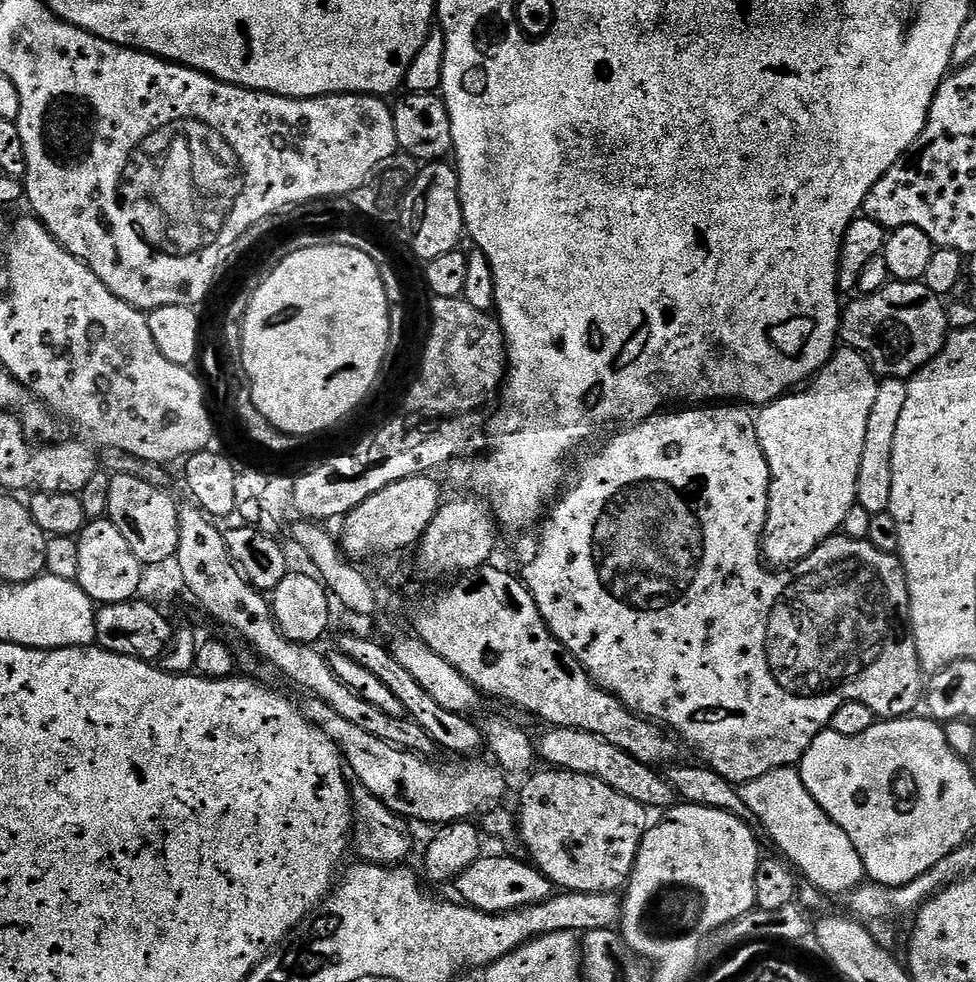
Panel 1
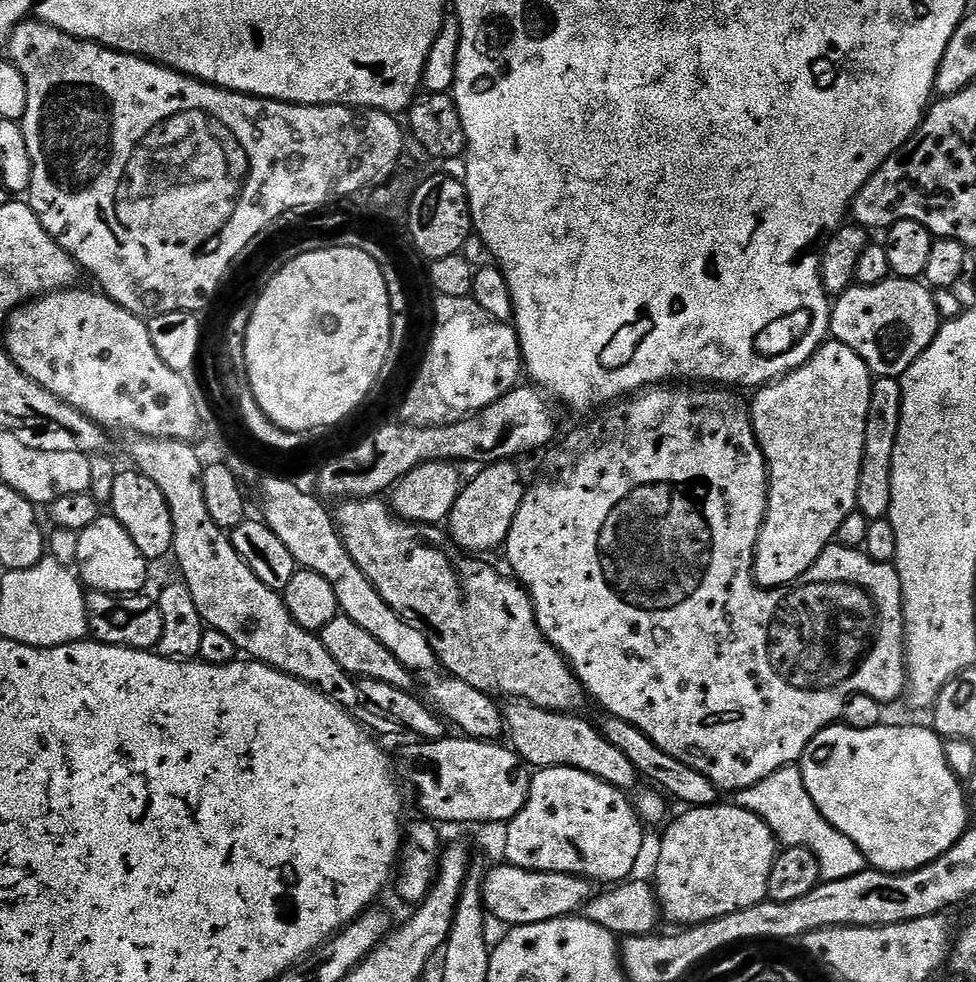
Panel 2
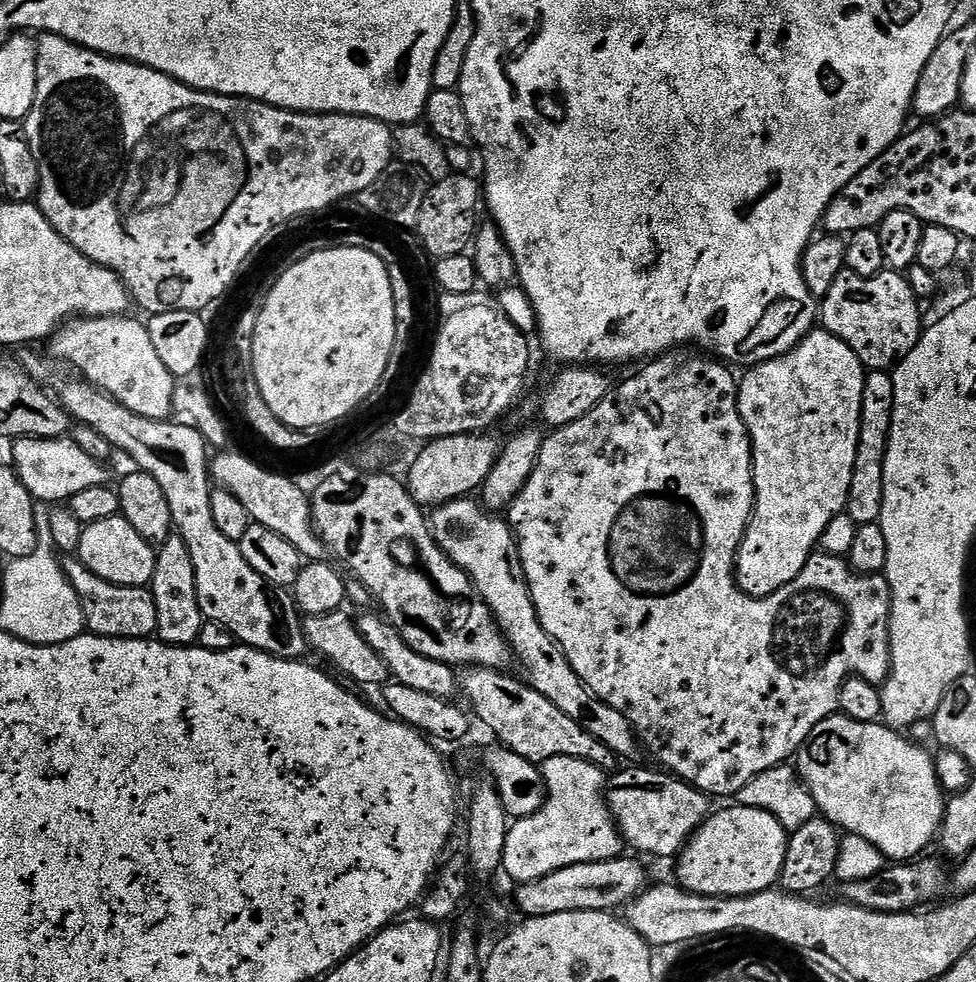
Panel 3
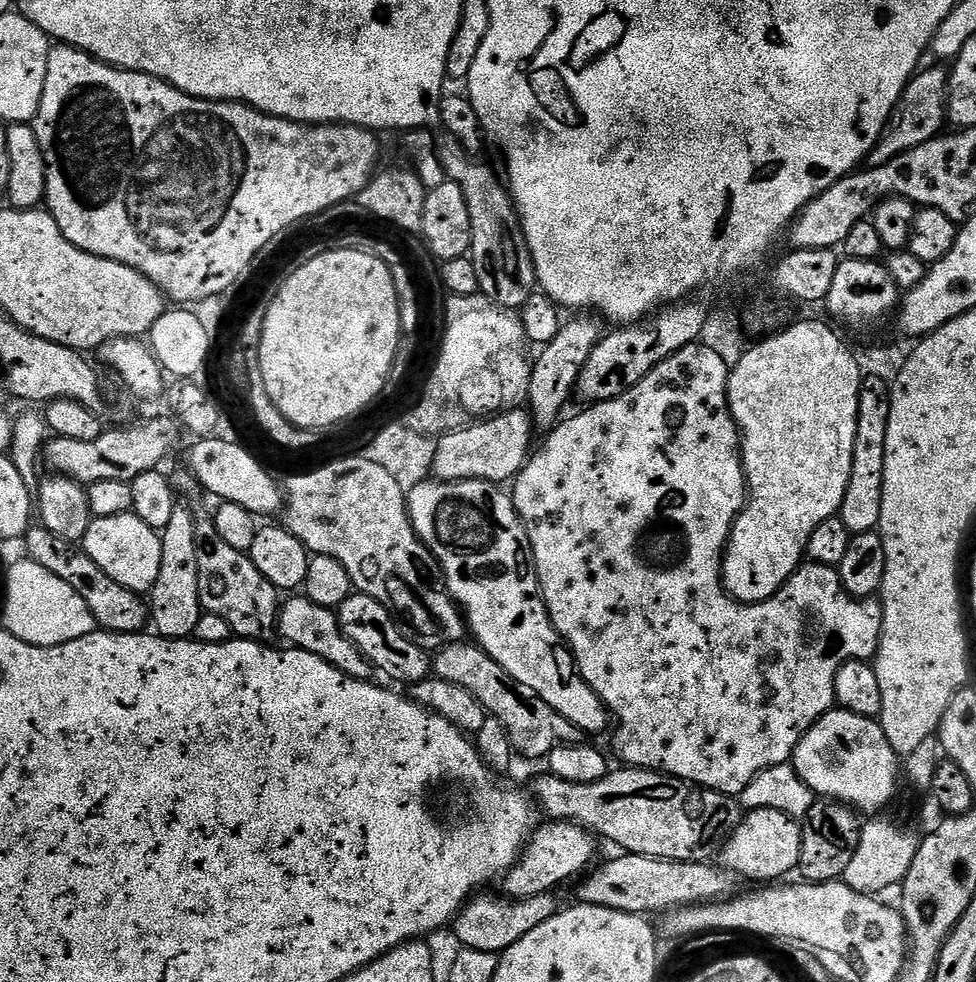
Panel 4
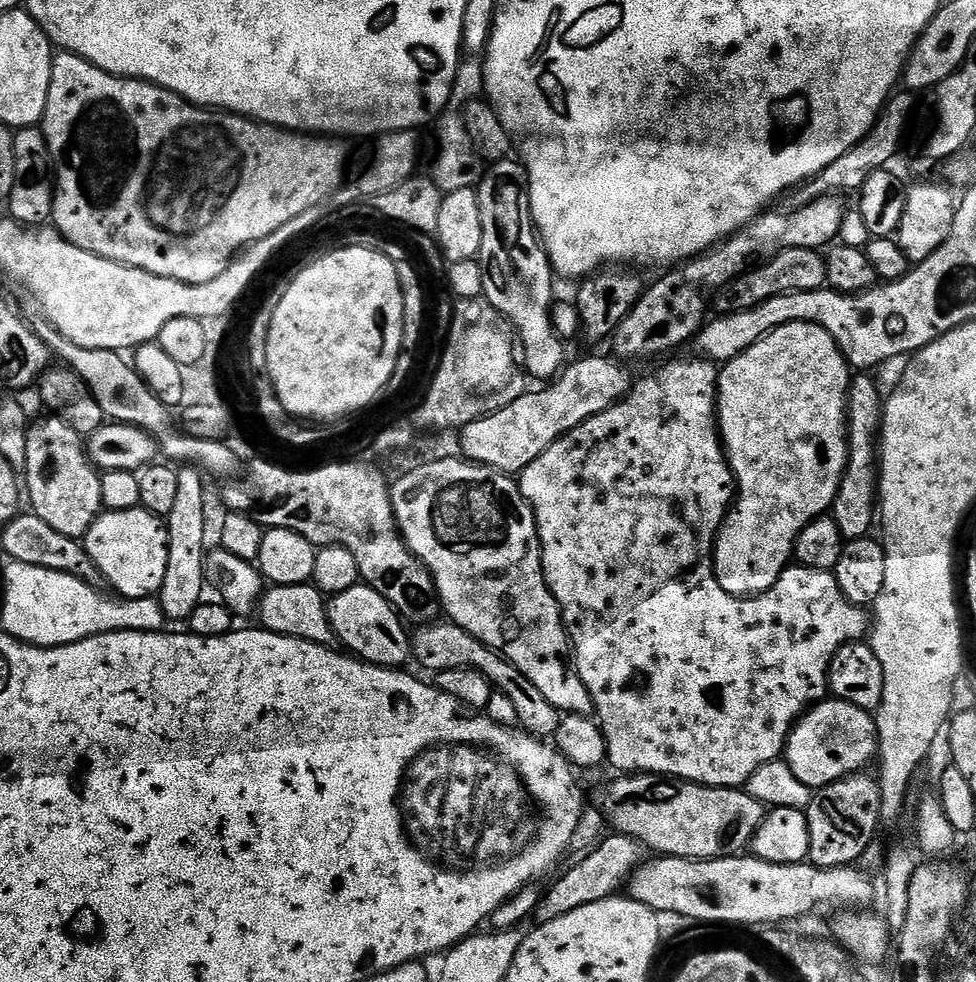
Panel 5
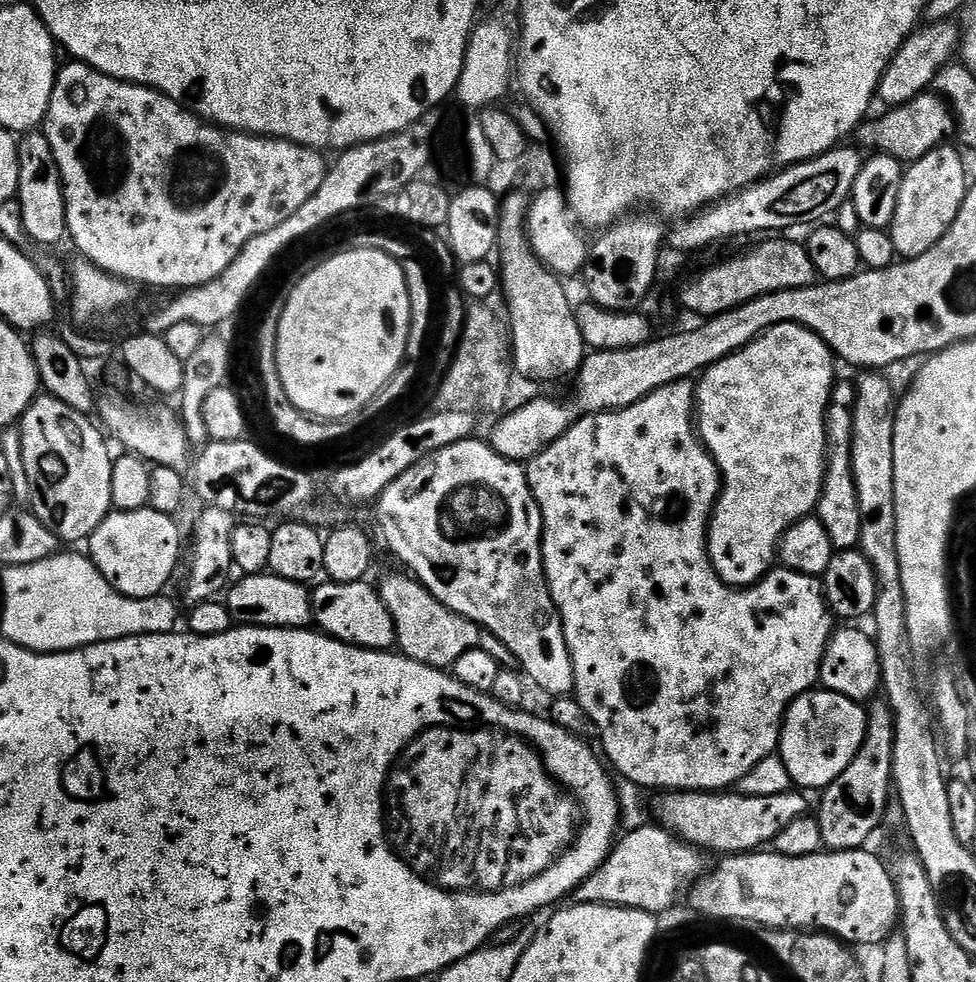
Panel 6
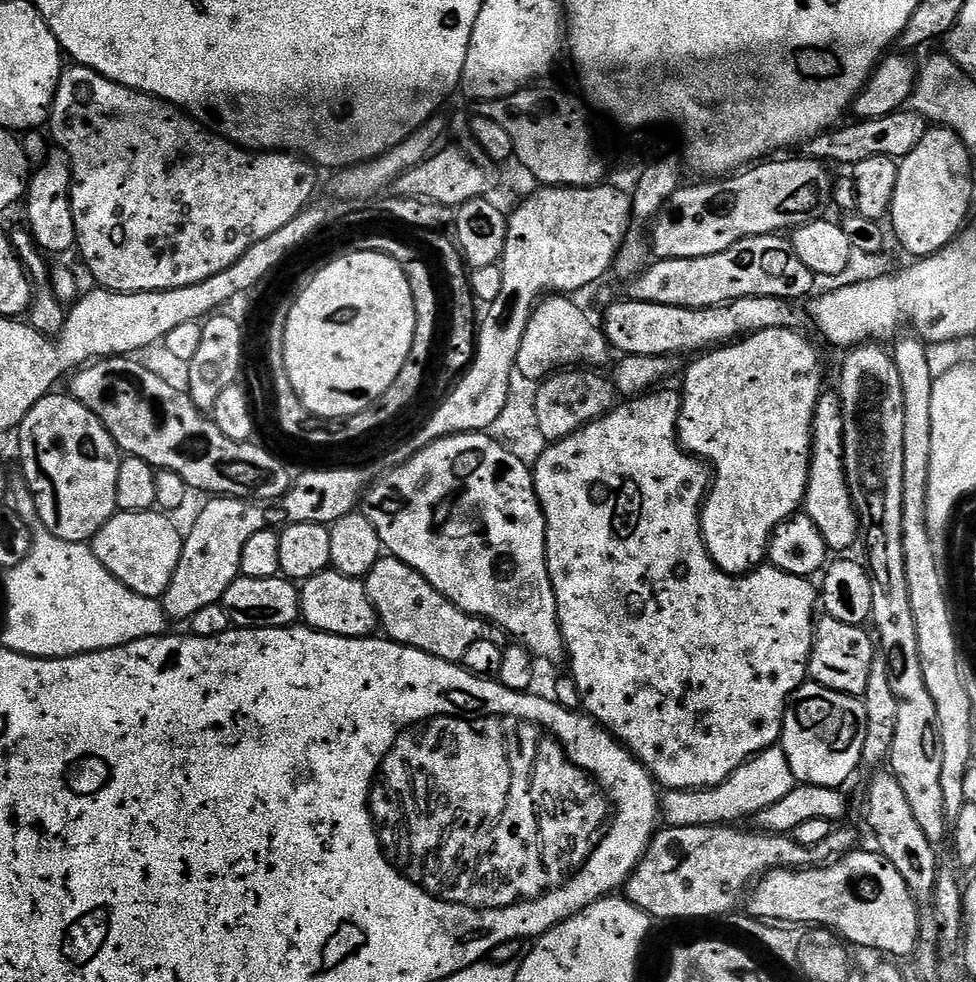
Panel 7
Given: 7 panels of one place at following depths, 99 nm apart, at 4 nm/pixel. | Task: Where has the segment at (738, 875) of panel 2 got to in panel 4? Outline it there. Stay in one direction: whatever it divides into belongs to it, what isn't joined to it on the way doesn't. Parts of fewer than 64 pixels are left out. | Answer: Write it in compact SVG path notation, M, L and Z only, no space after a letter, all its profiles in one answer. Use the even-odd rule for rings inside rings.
M751 810L741 819L739 826L733 830L728 841L720 849L719 863L737 877L760 880L756 882L783 881L787 872L797 871L802 850L800 830L801 825L793 817L778 810Z

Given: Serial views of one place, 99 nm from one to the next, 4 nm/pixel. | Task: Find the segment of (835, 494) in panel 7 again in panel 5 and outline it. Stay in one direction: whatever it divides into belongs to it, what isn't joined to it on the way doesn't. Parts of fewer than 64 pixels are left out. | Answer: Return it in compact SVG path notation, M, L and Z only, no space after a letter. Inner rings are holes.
M868 374L853 375L848 382L848 469L844 471L836 501L830 509L830 515L838 522L838 530L843 534L845 541L865 539L878 520L878 441L881 423L882 397L873 377Z

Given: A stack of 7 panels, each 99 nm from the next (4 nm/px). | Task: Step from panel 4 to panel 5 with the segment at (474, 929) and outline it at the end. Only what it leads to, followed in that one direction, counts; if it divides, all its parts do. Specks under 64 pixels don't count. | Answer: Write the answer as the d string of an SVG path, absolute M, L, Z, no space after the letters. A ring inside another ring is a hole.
M611 834L589 856L584 856L573 868L568 868L552 884L535 910L534 916L539 923L545 924L554 918L562 918L562 914L570 914L570 910L578 910L578 906L590 906L590 902L611 900L616 892L625 887L632 873L642 863L642 846L634 838Z

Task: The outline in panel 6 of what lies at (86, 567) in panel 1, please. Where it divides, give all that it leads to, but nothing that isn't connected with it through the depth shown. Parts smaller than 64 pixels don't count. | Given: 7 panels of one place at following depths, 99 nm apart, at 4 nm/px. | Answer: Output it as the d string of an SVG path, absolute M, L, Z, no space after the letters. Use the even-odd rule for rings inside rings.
M150 506L129 512L109 512L94 534L86 541L86 555L123 596L131 600L145 600L161 595L176 572L180 560L180 528L173 517Z

